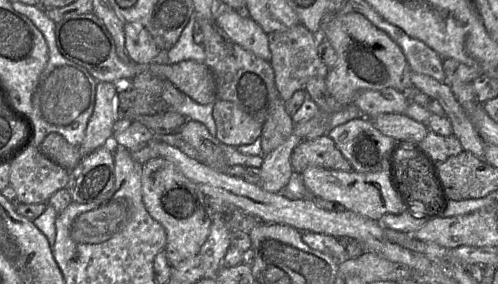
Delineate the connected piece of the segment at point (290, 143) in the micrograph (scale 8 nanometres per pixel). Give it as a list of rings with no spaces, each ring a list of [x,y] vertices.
[[[294,132],[291,136],[275,148],[271,153],[263,156],[260,167],[260,186],[272,193],[282,191],[294,172],[290,159],[294,148],[302,141]]]

